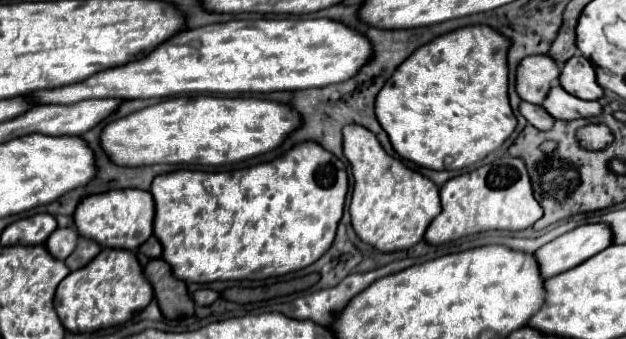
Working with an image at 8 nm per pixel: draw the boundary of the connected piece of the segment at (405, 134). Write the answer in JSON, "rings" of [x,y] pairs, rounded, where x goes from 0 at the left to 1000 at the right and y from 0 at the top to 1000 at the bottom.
{"rings":[[[741,80],[665,145],[617,239],[601,286],[601,345],[620,392],[629,445],[671,493],[725,504],[770,475],[824,381],[824,345],[812,304],[812,121],[783,80]]]}

